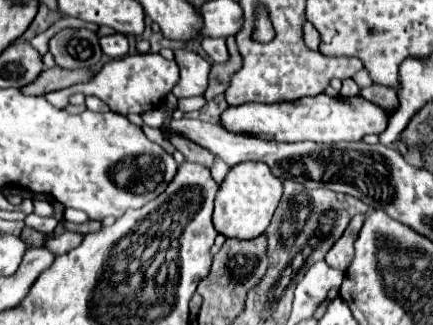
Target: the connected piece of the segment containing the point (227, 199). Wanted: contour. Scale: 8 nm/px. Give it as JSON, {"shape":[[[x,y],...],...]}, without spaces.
{"shape":[[[239,163],[229,169],[221,189],[215,197],[213,225],[217,233],[233,239],[255,239],[271,223],[273,211],[277,209],[283,195],[283,183],[263,163]]]}

